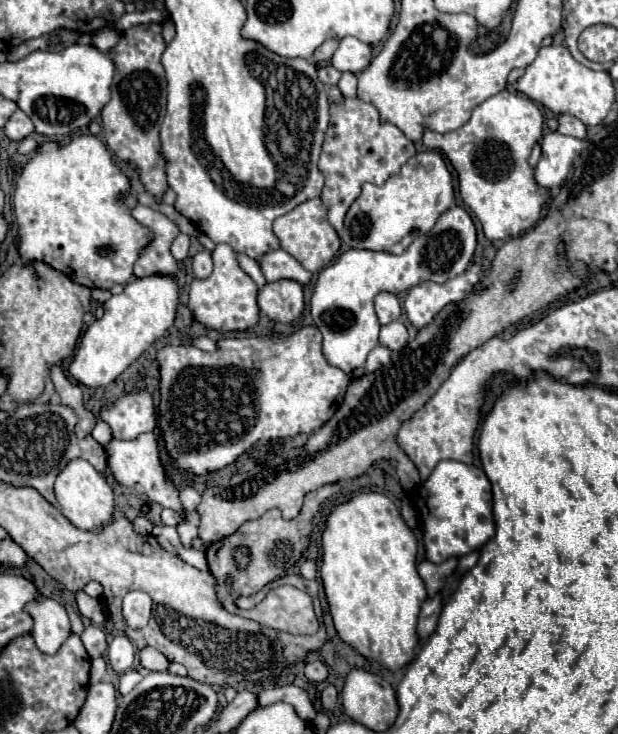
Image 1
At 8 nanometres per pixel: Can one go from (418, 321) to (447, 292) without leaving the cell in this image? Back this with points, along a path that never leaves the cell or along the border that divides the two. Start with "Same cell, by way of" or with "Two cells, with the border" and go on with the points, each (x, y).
Same cell, by way of (414, 312)

